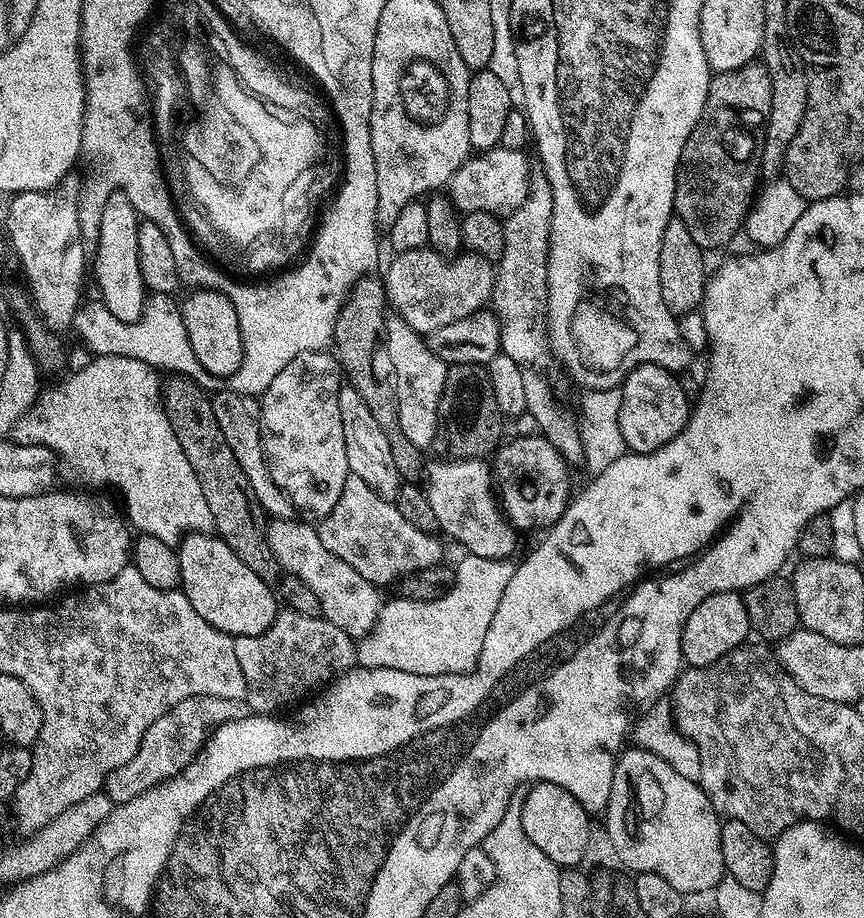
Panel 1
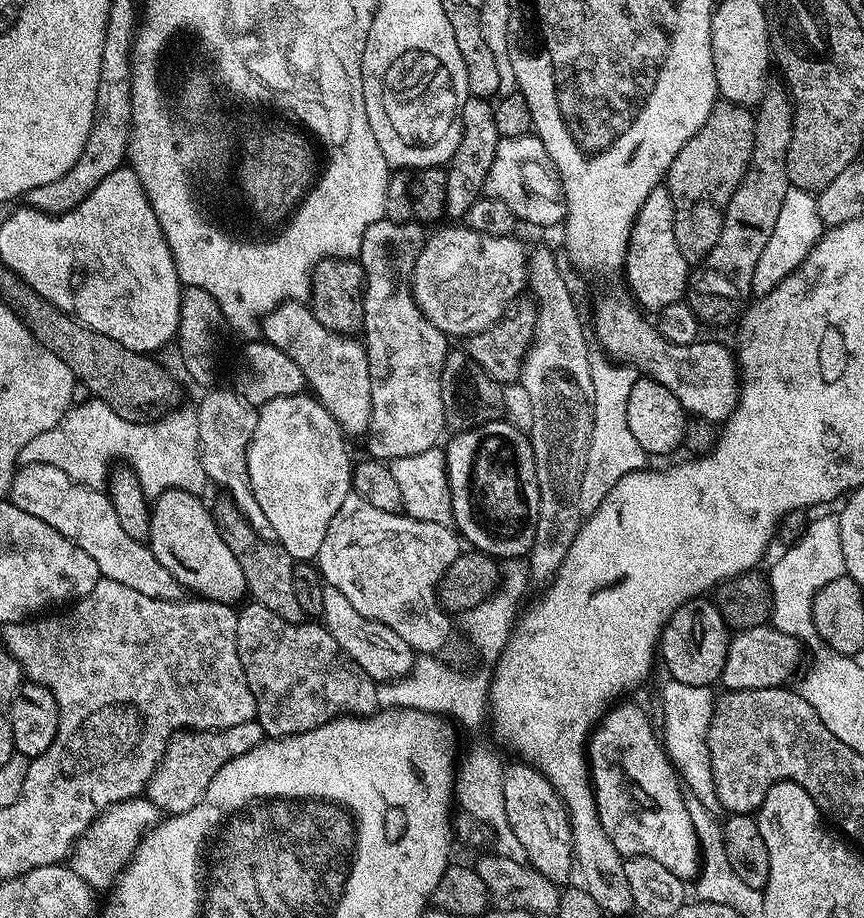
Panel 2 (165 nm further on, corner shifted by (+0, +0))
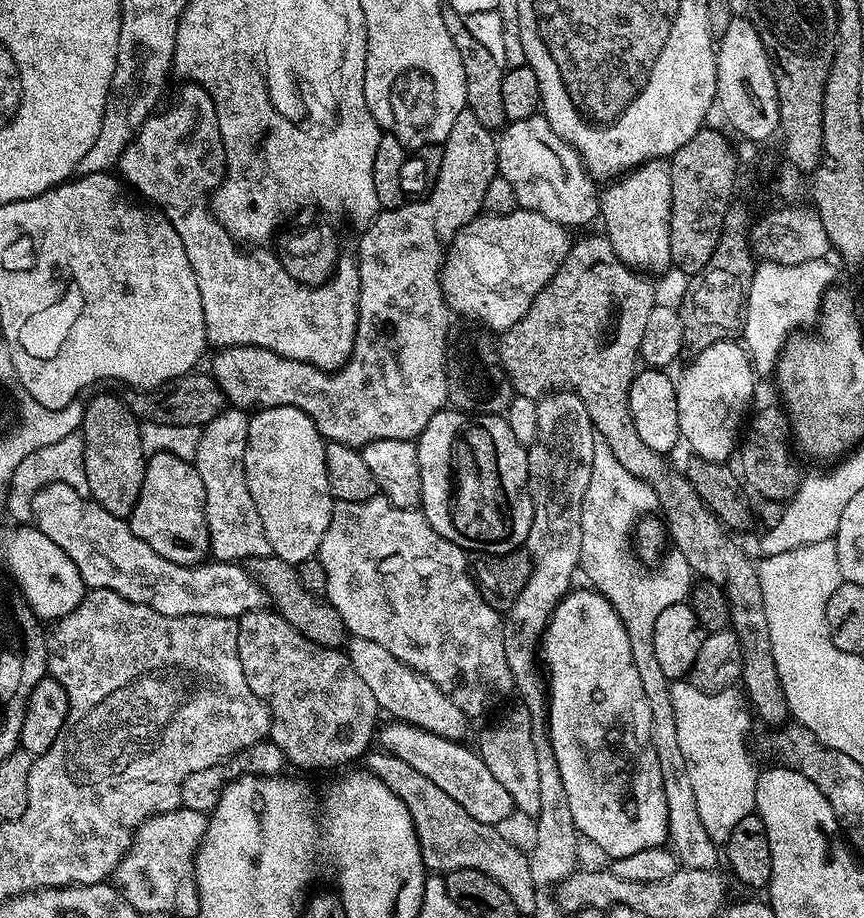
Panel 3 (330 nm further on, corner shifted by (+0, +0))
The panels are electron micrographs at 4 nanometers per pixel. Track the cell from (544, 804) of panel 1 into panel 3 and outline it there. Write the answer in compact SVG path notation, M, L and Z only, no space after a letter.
M516 700L507 703L500 718L490 723L480 736L478 751L480 757L490 767L490 774L512 798L513 807L518 811L534 818L539 809L539 773L538 758L535 757L533 742L533 726L529 708L523 701Z

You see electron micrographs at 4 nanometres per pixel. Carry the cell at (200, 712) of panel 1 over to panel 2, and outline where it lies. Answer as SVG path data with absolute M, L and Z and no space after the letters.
M254 718L246 722L238 722L236 726L230 726L223 730L181 730L177 732L168 741L166 750L160 759L160 765L157 766L154 774L148 780L146 798L155 808L160 809L161 813L168 816L177 816L186 810L194 810L194 806L198 806L202 794L206 794L206 786L210 786L214 774L218 774L218 770L222 768L225 762L249 752L254 746L261 744L265 738L262 726Z

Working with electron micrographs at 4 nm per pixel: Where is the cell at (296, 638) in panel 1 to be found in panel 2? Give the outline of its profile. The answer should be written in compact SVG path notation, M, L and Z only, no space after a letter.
M255 602L245 603L238 612L238 658L256 699L254 719L260 723L268 738L297 736L335 720L337 716L370 716L377 711L382 700L377 681L369 678L366 670L346 655L323 623L286 622L286 618L278 618L274 610L266 610L266 606Z

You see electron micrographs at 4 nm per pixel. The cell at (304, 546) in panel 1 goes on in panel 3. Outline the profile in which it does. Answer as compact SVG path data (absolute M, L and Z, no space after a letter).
M352 636L347 641L346 651L354 670L358 670L358 675L362 677L362 682L374 693L374 698L378 702L381 713L388 712L393 721L413 724L415 728L426 730L430 734L438 734L447 740L457 742L465 739L468 732L469 717L465 716L430 678L426 678L421 672L416 672L410 666L406 666L390 650L385 650L383 646L378 646L378 642L370 642L366 638Z

